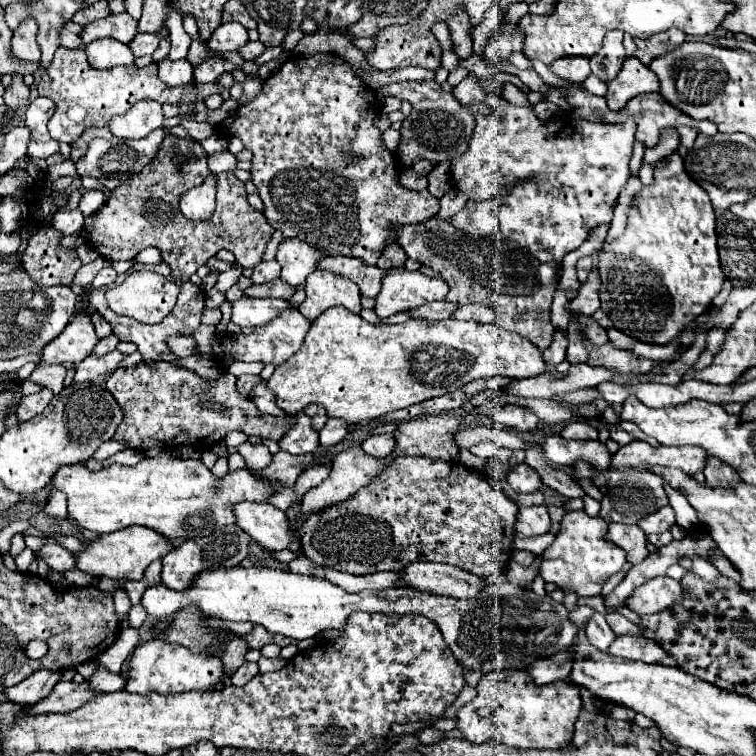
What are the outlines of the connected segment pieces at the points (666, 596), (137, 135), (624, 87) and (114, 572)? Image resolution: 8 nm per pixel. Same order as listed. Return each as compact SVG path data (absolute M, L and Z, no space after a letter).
M655 577L643 583L625 599L625 607L639 615L651 615L657 611L663 611L665 607L671 607L677 603L677 599L683 599L683 587L679 581L671 577Z
M153 101L135 103L125 115L117 115L109 121L111 133L119 139L143 139L159 127L163 127L161 103Z
M629 57L623 63L621 73L617 79L609 83L609 93L607 93L607 105L613 111L621 111L629 99L641 93L657 93L659 91L659 79L657 75L647 69L639 59Z
M125 527L125 531L117 531L113 535L101 535L95 541L85 541L85 549L73 553L75 569L93 575L93 577L111 577L119 581L141 581L145 569L159 557L167 555L173 549L169 539L161 539L155 531L147 527Z

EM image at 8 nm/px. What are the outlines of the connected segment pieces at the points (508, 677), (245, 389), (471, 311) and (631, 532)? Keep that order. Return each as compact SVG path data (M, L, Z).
M502 670L485 673L477 697L457 711L457 727L463 731L465 739L471 743L485 743L495 739L515 749L561 749L573 739L575 721L583 707L579 687L569 687L567 681L555 681L549 685L535 685L525 670Z
M241 375L241 377L237 377L237 391L247 397L249 391L251 391L259 381L261 381L259 375Z
M461 305L457 311L451 315L451 319L461 319L461 321L479 321L479 323L493 323L495 311L485 305Z
M611 523L607 531L607 539L617 543L621 549L625 549L627 559L631 565L641 563L649 551L647 551L647 539L641 527L637 525L621 525L621 523Z

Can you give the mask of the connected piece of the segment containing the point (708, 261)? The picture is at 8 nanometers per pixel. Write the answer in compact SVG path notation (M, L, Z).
M671 153L663 163L657 163L653 169L653 183L643 185L643 189L635 193L627 213L625 231L611 243L603 245L597 269L601 277L601 309L609 315L615 329L645 343L667 345L675 341L685 325L711 307L717 289L721 289L725 281L717 253L715 213L707 191L685 171L679 153Z

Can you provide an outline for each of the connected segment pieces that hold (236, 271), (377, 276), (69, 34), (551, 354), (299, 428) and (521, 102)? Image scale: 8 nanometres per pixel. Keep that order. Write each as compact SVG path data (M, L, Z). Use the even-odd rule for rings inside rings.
M233 265L229 271L225 271L225 273L219 273L219 281L217 281L215 289L219 289L221 293L225 293L225 291L227 291L231 285L235 285L235 283L239 281L241 273L243 273L243 269L241 269L239 265Z
M325 257L321 269L329 269L351 279L361 289L361 295L367 297L377 297L377 293L381 291L381 281L385 277L385 271L375 265L367 265L357 257Z
M67 23L63 29L61 29L61 45L67 47L67 49L85 49L83 41L81 41L81 25L75 25L75 23Z
M557 331L555 337L553 337L551 347L543 353L543 359L549 365L559 365L565 359L565 351L567 351L567 337Z
M303 411L293 415L295 423L291 429L281 437L279 447L291 455L301 455L301 453L313 453L319 447L319 435L311 427L311 417L307 417Z
M504 83L501 89L501 94L497 96L504 97L509 103L513 103L517 107L529 107L531 109L531 103L527 101L527 95L519 87L515 87L513 83Z

